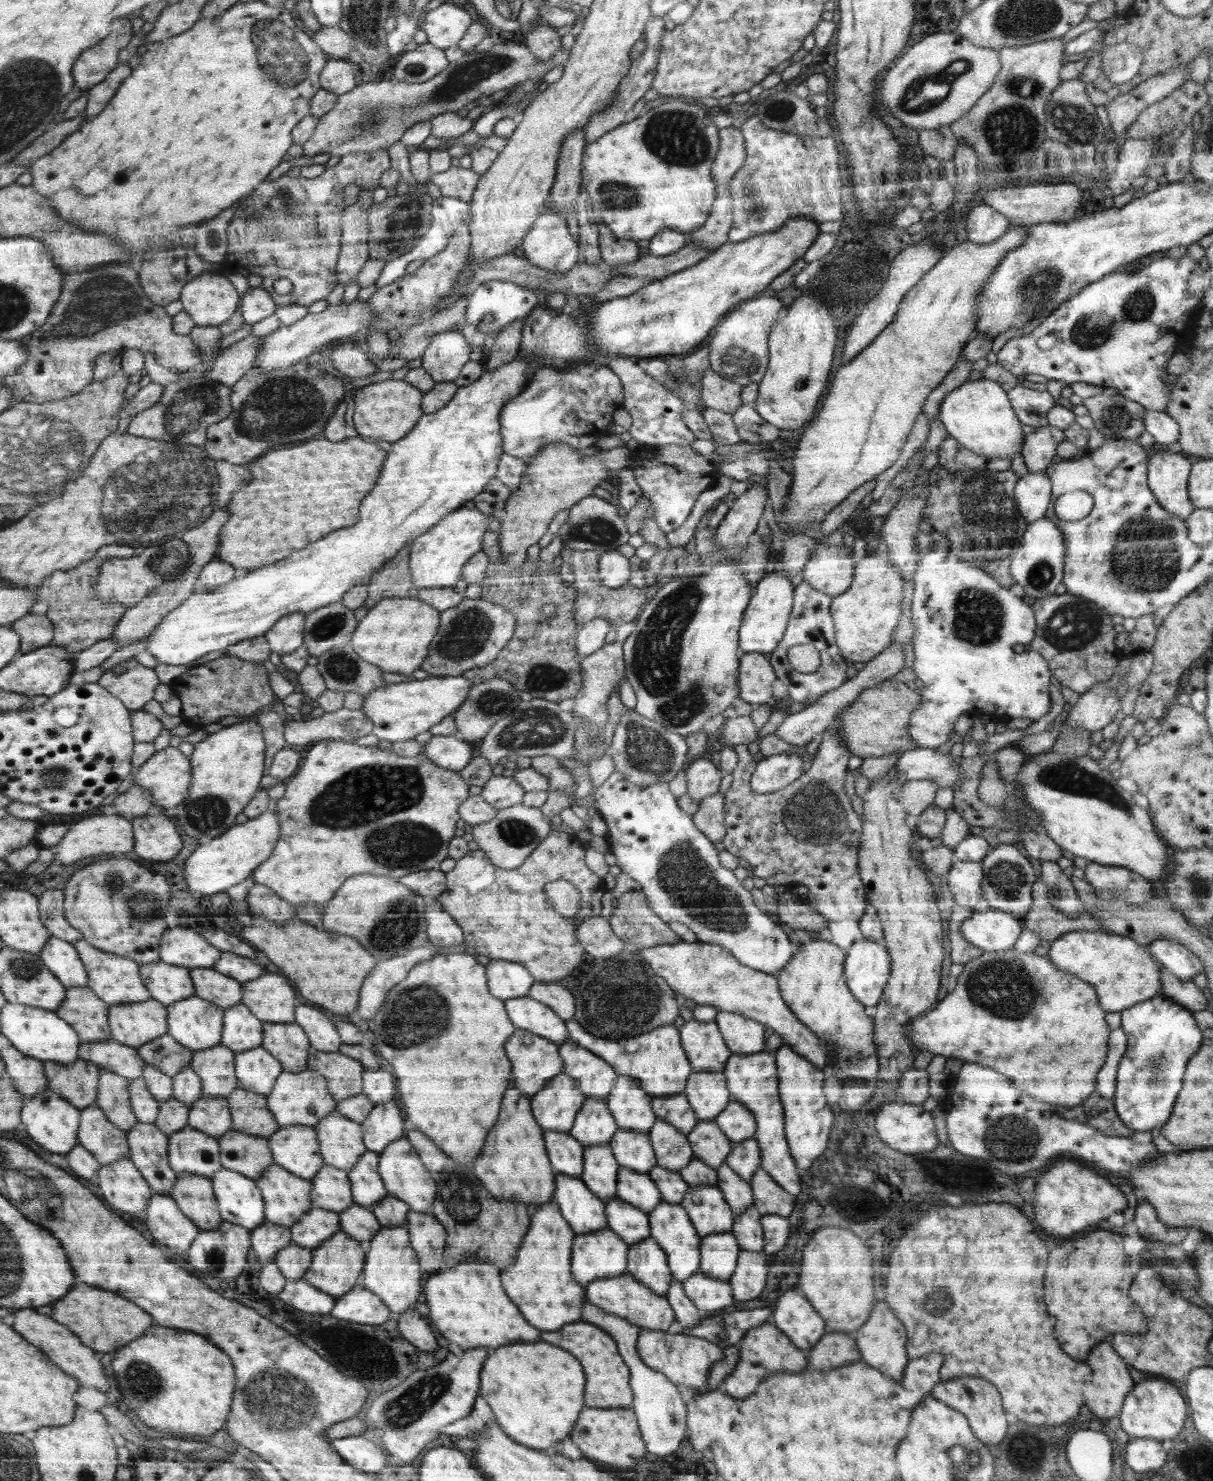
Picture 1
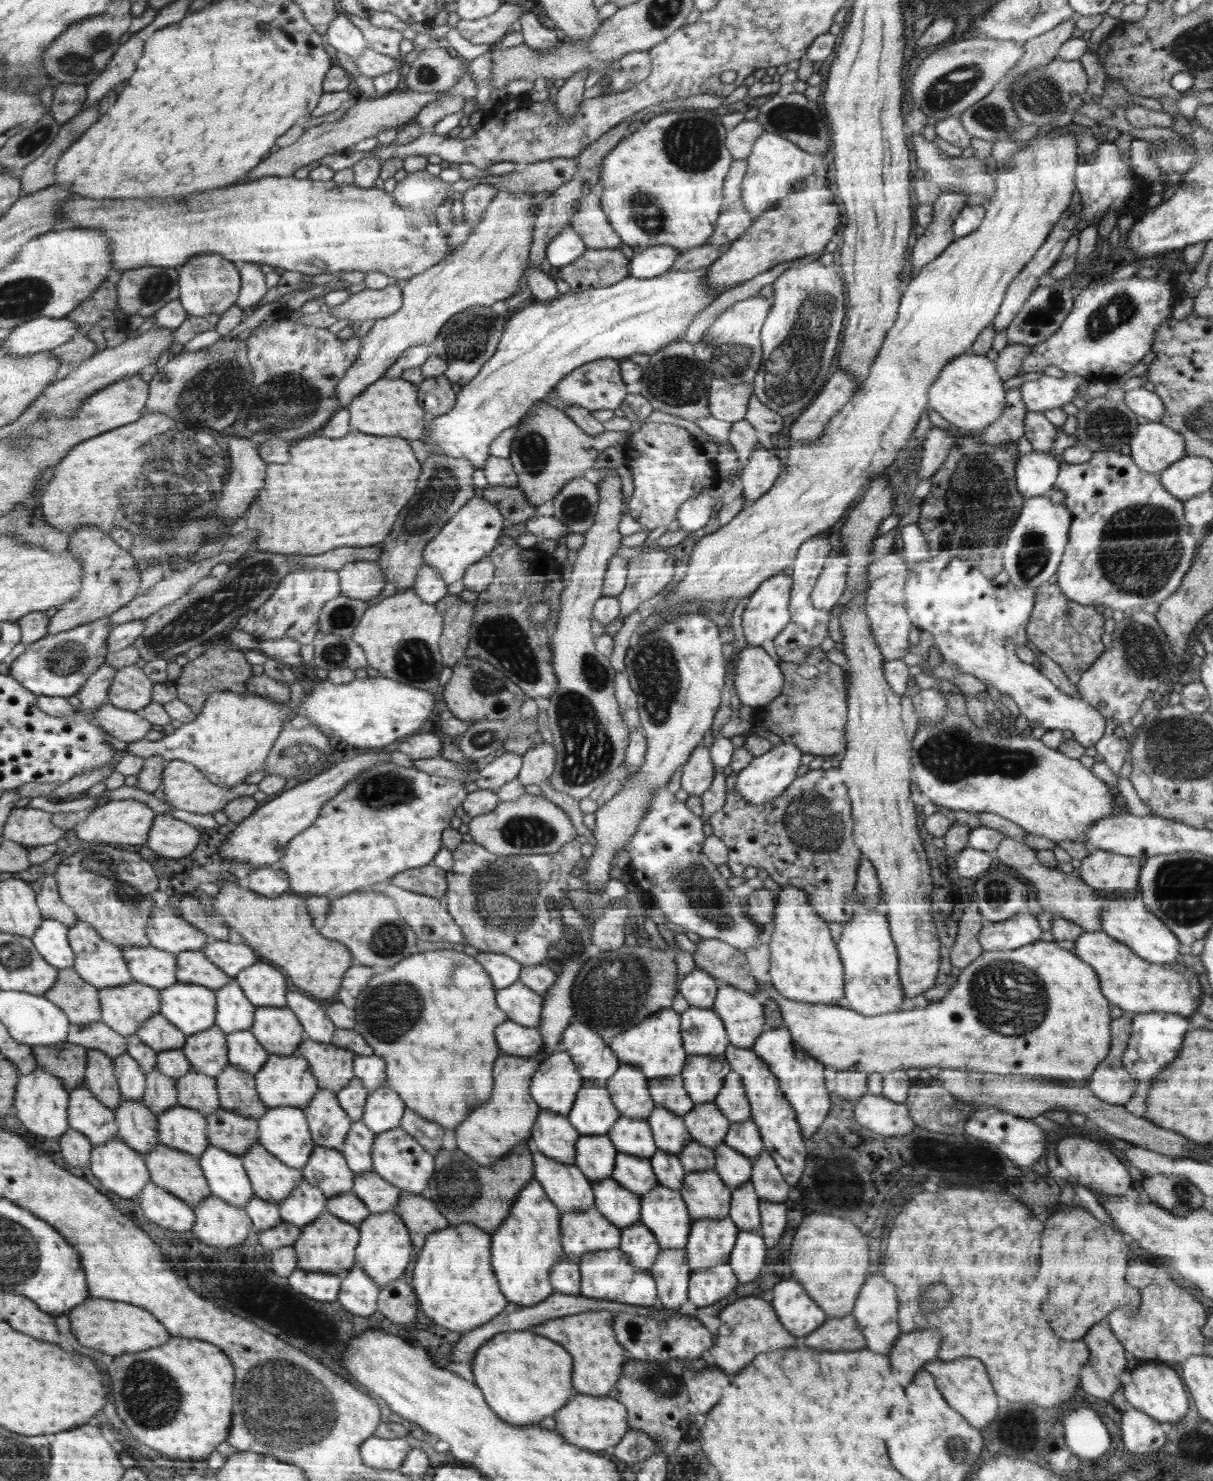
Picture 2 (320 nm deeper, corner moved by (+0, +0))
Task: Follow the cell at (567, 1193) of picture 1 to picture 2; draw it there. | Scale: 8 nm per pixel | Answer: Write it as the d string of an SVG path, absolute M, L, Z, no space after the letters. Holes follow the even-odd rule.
M537 1150L532 1153L535 1158L535 1177L536 1180L543 1185L543 1189L547 1193L547 1197L562 1213L587 1211L595 1206L595 1194L593 1193L590 1180L582 1174L582 1171L574 1164L567 1165L550 1157L544 1156Z

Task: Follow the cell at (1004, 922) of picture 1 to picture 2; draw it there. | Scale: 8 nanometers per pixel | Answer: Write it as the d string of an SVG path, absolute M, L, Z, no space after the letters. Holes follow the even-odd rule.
M1020 912L1012 918L994 922L992 926L986 922L978 940L984 951L1014 950L1041 940L1043 931L1038 924L1036 915Z

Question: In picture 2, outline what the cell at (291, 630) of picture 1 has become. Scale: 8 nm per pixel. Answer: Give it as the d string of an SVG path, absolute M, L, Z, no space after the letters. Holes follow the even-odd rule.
M300 567L289 572L268 600L256 610L247 612L236 622L236 628L265 641L293 638L301 645L309 644L319 636L319 619L323 606L342 594L339 571L322 567Z

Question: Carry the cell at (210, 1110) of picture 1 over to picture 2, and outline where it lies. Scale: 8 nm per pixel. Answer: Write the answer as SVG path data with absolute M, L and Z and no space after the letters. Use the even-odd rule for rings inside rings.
M194 1070L178 1077L175 1083L177 1104L200 1111L205 1116L221 1108L215 1077Z

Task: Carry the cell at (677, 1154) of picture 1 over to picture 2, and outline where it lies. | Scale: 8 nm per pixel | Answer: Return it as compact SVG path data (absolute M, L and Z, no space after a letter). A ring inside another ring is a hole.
M658 1105L646 1119L660 1150L678 1155L694 1140L683 1117L667 1108Z

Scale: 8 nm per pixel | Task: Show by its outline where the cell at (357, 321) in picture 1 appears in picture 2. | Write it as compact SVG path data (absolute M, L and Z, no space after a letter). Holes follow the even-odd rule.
M402 281L394 282L380 290L363 289L351 294L350 298L329 309L337 320L346 319L356 327L364 320L390 317L398 312L403 306L403 285Z

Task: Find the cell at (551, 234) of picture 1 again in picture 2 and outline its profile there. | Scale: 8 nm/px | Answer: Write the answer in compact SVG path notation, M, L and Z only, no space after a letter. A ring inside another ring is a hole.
M572 227L563 228L546 247L546 257L552 267L570 265L585 253L582 237Z

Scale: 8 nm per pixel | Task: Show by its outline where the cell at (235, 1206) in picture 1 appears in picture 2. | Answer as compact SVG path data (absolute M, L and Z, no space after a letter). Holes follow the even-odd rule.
M210 1144L200 1156L199 1163L212 1195L240 1208L244 1208L254 1197L251 1179L239 1155Z

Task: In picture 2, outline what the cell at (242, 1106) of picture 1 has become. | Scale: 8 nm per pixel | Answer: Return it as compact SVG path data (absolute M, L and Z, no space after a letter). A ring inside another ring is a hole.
M228 1064L216 1081L222 1108L256 1120L270 1109L259 1097L255 1075Z

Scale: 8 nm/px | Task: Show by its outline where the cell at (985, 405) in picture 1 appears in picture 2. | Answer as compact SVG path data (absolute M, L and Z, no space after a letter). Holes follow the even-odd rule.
M964 353L944 366L940 377L931 386L930 404L941 417L956 428L980 435L1003 416L1006 390L1002 388L1002 378L996 372L993 360L986 355Z

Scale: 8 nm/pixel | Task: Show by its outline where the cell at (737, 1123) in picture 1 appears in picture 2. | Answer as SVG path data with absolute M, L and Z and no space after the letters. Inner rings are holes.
M730 1071L724 1079L724 1086L713 1100L732 1123L744 1122L751 1118L751 1106L742 1084L741 1076Z

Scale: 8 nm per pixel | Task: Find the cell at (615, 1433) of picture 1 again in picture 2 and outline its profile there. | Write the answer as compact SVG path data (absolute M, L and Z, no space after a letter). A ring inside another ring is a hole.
M577 1392L566 1404L564 1410L555 1414L554 1420L556 1433L569 1443L593 1453L600 1453L606 1448L614 1448L629 1430L628 1414L624 1403L618 1402L609 1395L601 1397Z

